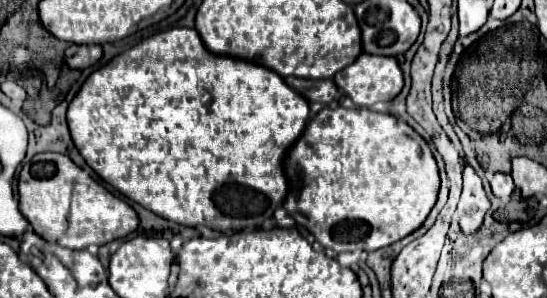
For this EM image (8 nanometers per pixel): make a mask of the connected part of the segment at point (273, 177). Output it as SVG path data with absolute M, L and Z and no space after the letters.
M173 27L167 31L155 33L155 35L147 37L145 41L141 41L139 45L135 45L133 49L123 51L121 55L113 57L107 65L99 67L97 71L93 71L87 77L81 91L75 95L75 99L71 101L71 105L67 109L67 123L69 123L69 131L71 131L75 147L79 149L79 153L85 157L85 161L93 167L93 171L103 181L113 185L127 199L139 203L141 207L157 213L163 219L169 219L169 221L175 221L175 223L181 223L187 227L205 225L205 227L211 227L217 231L261 227L263 221L271 219L275 209L279 209L283 205L287 191L289 191L289 181L285 175L283 161L285 161L287 151L295 145L299 135L305 131L307 121L309 121L309 101L303 99L303 95L299 95L299 91L291 91L291 87L285 83L285 79L281 75L277 75L275 71L271 71L263 65L247 61L247 59L211 53L203 45L199 33L189 27Z

